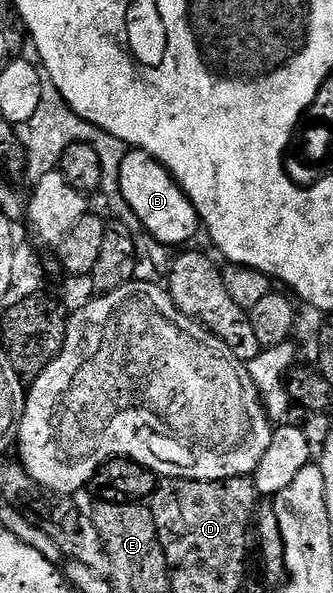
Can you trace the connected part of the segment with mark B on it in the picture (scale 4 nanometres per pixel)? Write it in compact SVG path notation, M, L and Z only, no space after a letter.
M129 149L122 160L120 176L121 192L125 200L138 216L143 229L152 233L164 246L180 246L188 242L201 229L200 217L191 200L184 195L184 190L172 179L172 173L154 156L144 150Z

